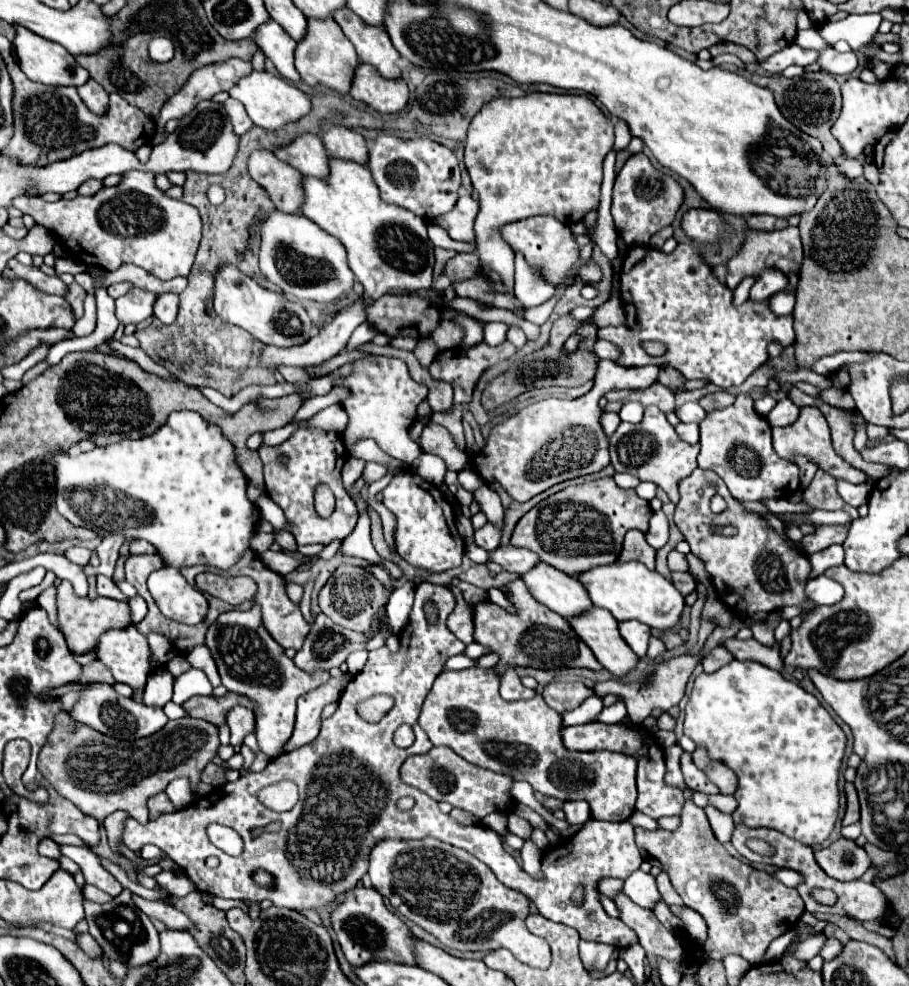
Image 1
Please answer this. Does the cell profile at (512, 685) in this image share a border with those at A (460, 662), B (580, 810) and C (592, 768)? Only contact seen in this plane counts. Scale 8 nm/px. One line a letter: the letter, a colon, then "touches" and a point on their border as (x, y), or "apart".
A: apart
B: apart
C: touches (512, 700)

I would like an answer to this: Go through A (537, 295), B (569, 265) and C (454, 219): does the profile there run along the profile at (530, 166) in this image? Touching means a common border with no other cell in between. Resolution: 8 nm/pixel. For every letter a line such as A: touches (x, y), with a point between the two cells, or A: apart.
A: touches (514, 273)
B: touches (528, 217)
C: touches (475, 220)

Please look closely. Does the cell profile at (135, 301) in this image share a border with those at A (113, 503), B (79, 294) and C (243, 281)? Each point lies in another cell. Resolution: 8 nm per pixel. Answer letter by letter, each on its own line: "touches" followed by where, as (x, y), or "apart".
A: apart
B: apart
C: apart

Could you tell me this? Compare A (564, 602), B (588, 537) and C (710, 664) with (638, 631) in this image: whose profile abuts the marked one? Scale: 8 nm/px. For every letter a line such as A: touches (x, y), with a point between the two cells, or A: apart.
A: apart
B: apart
C: apart

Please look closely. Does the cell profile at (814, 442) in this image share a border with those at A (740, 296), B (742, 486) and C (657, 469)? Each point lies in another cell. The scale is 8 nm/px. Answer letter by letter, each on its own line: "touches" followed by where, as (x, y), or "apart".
A: apart
B: touches (774, 449)
C: apart

